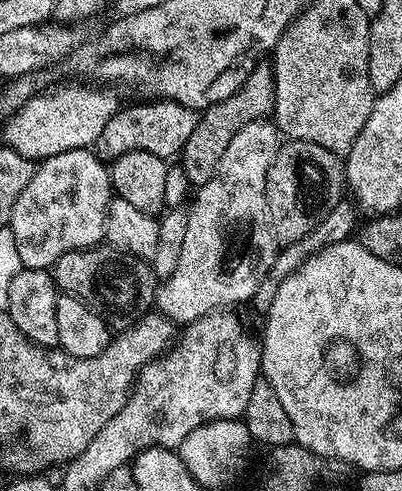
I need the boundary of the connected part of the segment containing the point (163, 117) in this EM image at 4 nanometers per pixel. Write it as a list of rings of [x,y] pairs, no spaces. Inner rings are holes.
[[[153,100],[143,105],[130,105],[127,109],[126,106],[119,108],[118,113],[104,123],[104,131],[98,136],[97,144],[102,145],[101,152],[107,158],[119,157],[130,150],[148,151],[163,159],[177,158],[181,154],[192,131],[196,131],[199,114],[179,101]]]

